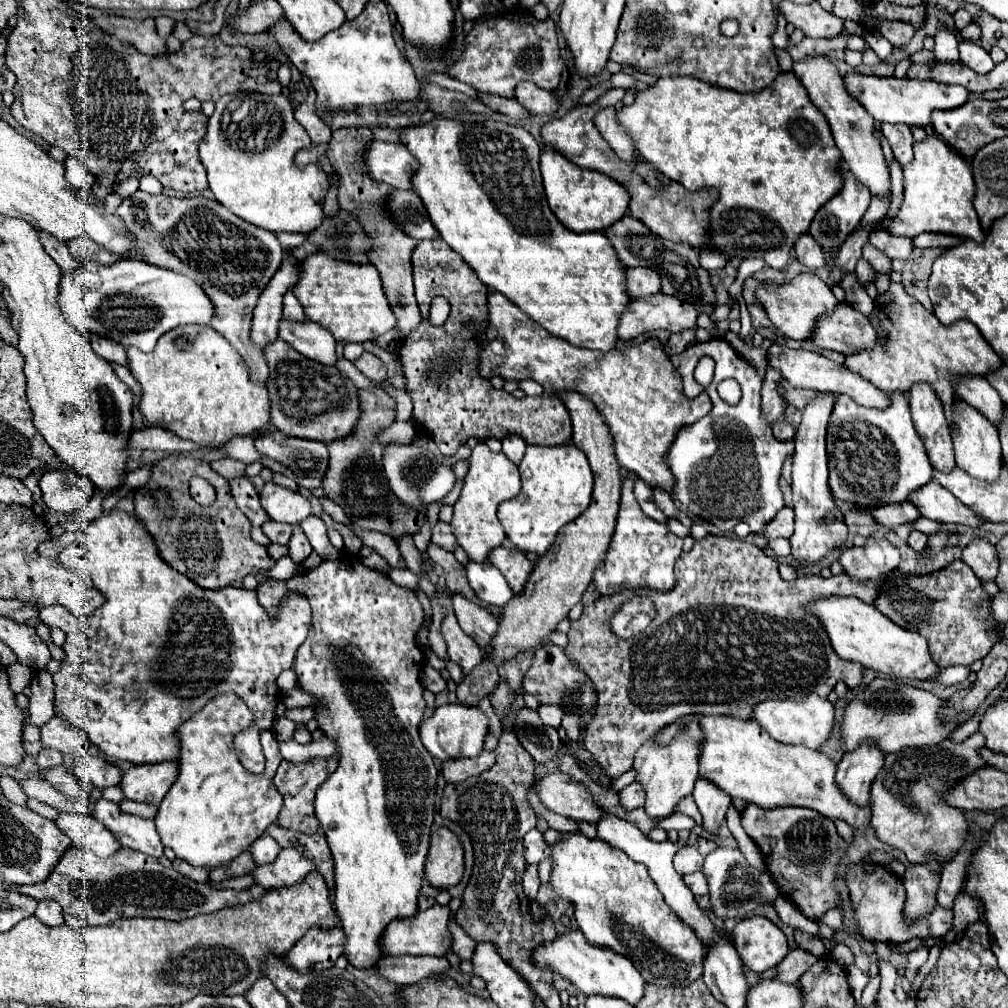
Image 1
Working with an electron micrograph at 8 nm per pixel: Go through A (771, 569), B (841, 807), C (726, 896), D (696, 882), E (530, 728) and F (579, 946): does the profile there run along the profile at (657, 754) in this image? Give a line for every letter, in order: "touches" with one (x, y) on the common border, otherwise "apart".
A: touches (639, 748)
B: touches (701, 745)
C: apart
D: apart
E: apart
F: apart

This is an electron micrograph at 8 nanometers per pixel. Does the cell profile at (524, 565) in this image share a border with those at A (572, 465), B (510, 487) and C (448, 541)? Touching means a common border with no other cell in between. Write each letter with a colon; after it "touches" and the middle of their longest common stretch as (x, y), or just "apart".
A: touches (519, 549)
B: touches (492, 550)
C: apart

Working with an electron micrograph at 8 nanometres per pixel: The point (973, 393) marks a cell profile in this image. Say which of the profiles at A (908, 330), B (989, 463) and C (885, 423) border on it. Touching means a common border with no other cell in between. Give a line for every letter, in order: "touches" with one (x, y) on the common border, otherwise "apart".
A: touches (963, 378)
B: touches (980, 415)
C: apart

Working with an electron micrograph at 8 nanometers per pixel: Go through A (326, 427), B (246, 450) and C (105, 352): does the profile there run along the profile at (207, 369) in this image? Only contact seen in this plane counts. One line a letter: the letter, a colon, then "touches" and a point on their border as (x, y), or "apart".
A: touches (270, 405)
B: touches (236, 437)
C: touches (127, 357)

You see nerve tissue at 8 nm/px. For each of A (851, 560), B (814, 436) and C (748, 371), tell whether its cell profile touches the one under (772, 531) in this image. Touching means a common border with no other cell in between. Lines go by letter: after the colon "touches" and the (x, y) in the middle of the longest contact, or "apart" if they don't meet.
A: apart
B: touches (794, 524)
C: touches (771, 520)

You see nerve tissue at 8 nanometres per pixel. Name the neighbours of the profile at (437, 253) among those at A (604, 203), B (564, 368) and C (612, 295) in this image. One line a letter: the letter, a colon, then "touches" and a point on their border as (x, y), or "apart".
A: apart
B: touches (479, 339)
C: touches (465, 261)

